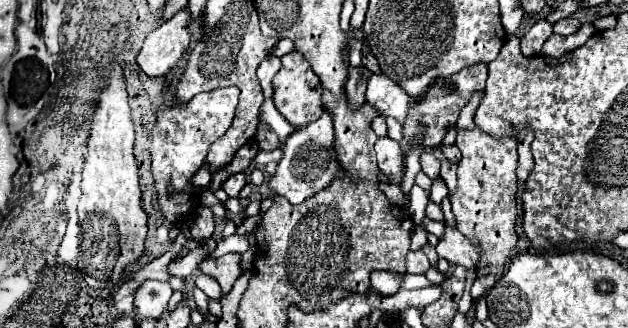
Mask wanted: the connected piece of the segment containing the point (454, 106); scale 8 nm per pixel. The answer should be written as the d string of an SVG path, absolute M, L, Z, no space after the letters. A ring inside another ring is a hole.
M472 64L472 66L462 68L460 72L452 74L452 76L434 80L430 84L430 88L420 96L420 100L410 104L410 108L408 108L408 116L404 122L404 138L400 142L404 158L414 144L418 144L422 148L434 148L440 144L444 134L446 134L446 126L454 124L458 120L458 114L468 104L468 98L472 96L472 92L484 88L486 76L488 76L486 64ZM418 124L420 124L420 128L418 128Z

